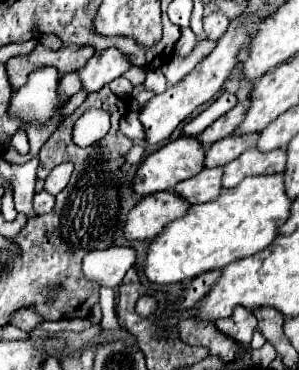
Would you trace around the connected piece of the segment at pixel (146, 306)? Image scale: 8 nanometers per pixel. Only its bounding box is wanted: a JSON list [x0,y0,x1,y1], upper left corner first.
[137,296,157,316]

